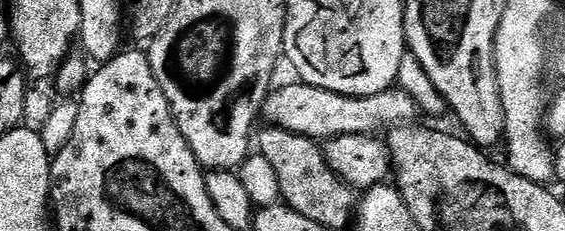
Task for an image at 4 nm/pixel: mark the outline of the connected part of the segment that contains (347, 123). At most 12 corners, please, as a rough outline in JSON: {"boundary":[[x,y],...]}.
{"boundary":[[302,81],[272,90],[262,118],[326,141],[410,124],[398,89],[353,97]]}

